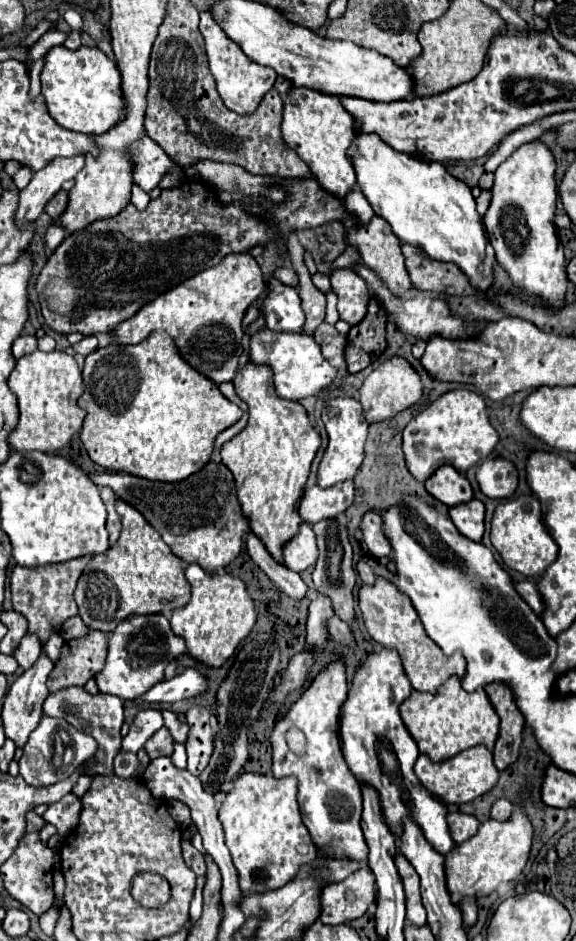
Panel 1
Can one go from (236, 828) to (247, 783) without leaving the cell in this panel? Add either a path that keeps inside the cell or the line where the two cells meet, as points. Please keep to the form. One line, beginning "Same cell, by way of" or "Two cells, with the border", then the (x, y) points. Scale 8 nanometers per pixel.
Same cell, by way of (248, 803)

